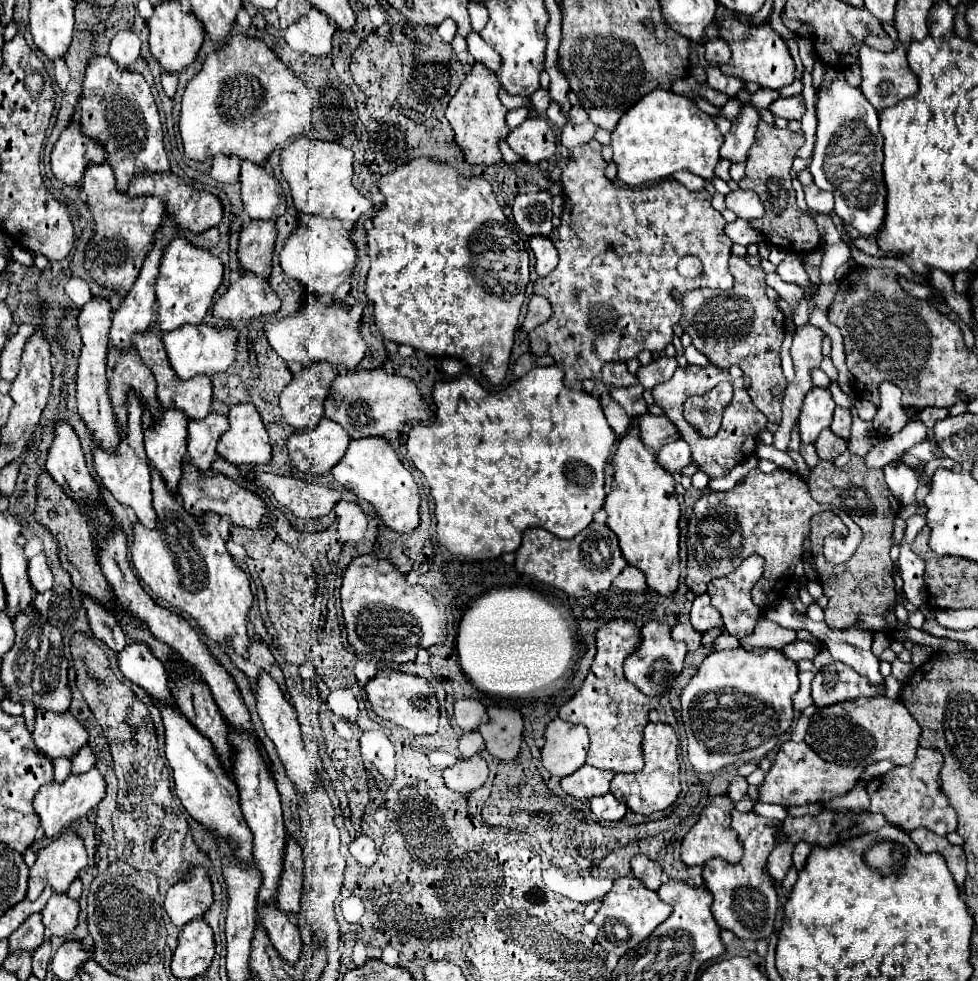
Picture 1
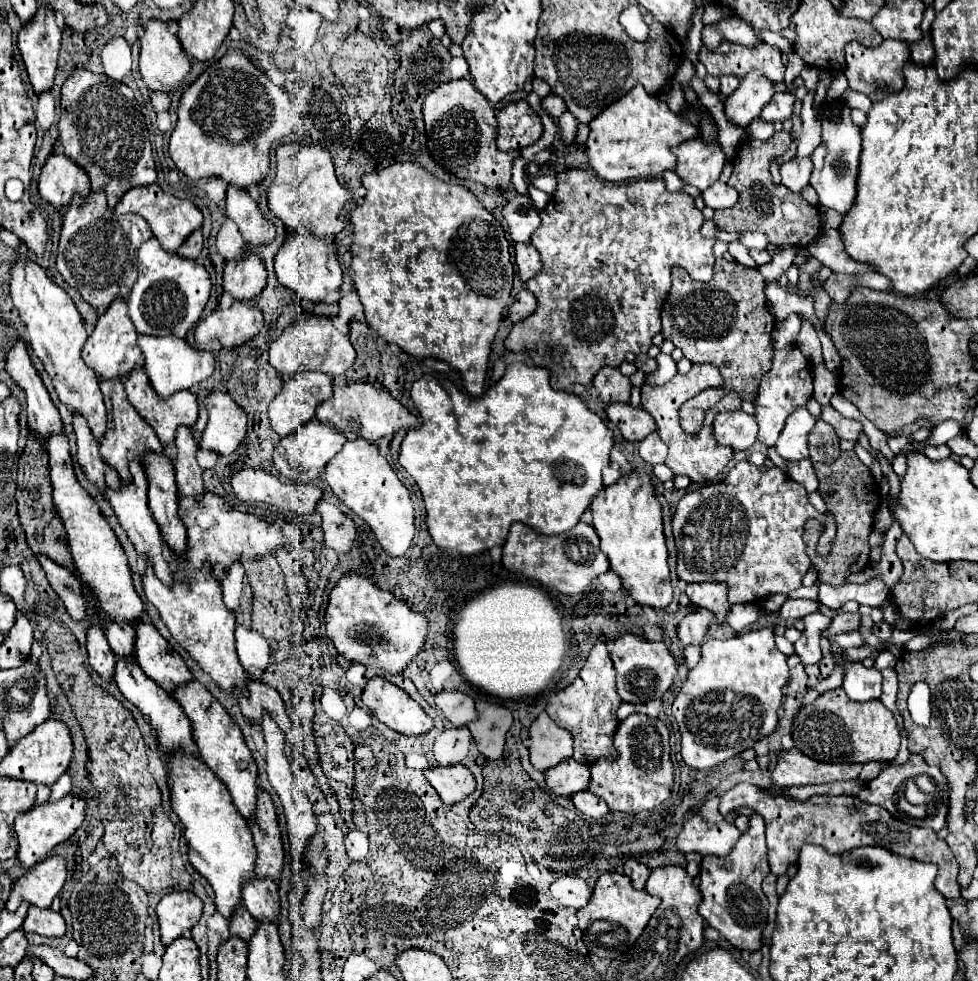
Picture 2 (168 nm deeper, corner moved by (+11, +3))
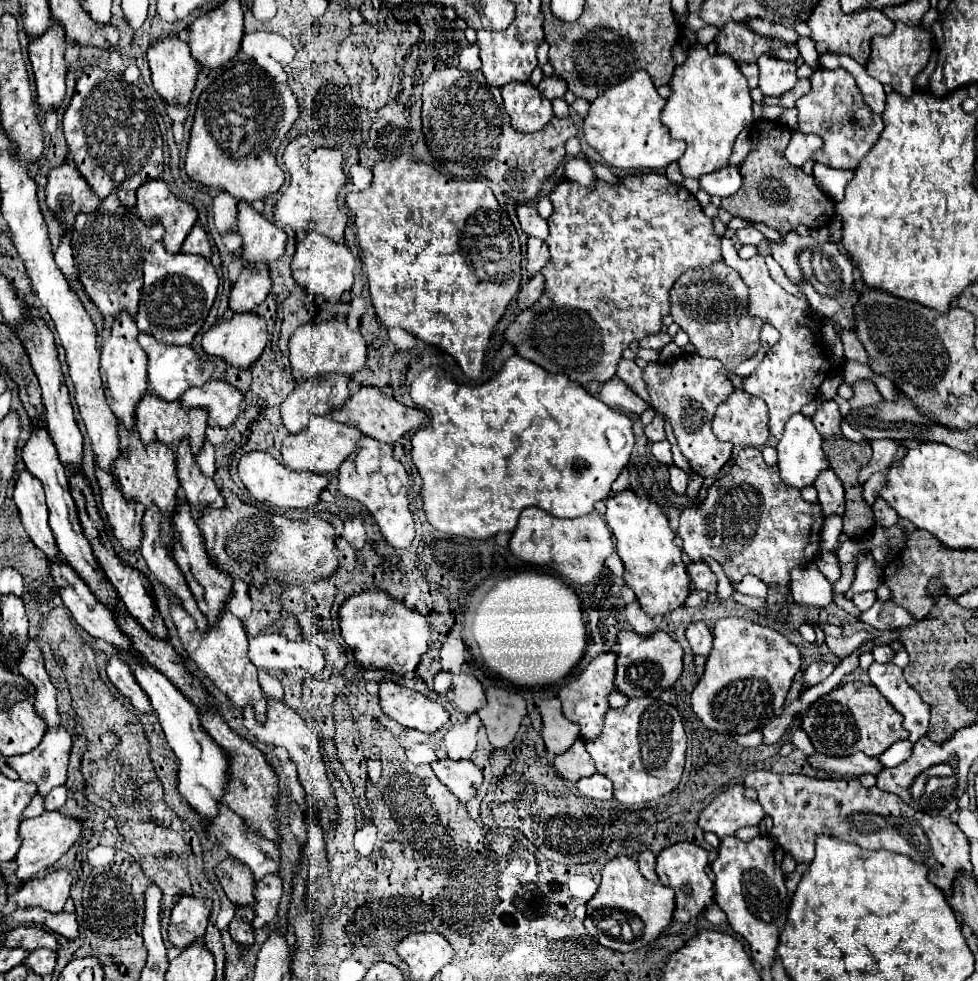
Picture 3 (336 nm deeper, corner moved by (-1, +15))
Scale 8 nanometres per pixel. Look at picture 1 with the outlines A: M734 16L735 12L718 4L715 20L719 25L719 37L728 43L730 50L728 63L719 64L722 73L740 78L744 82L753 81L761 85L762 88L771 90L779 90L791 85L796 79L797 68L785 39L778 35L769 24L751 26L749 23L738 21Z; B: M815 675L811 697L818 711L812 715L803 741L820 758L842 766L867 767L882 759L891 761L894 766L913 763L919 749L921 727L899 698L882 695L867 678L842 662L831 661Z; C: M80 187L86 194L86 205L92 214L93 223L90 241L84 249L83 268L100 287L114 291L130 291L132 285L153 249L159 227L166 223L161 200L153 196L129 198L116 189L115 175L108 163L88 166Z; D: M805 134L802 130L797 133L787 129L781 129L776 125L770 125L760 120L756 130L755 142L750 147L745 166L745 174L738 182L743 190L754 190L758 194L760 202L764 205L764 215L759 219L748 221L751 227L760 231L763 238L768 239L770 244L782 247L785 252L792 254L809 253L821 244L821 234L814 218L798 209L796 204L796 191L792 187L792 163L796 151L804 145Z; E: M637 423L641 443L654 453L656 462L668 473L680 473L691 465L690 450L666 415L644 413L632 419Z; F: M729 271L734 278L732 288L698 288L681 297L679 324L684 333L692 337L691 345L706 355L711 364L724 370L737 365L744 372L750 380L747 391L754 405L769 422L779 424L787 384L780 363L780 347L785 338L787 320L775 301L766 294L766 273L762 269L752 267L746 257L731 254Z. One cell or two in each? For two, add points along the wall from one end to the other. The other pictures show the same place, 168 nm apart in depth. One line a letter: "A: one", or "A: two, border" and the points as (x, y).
A: one
B: two, border (881, 694), (858, 696), (818, 708)
C: one
D: one
E: two, border (680, 438), (664, 443), (653, 452)
F: one

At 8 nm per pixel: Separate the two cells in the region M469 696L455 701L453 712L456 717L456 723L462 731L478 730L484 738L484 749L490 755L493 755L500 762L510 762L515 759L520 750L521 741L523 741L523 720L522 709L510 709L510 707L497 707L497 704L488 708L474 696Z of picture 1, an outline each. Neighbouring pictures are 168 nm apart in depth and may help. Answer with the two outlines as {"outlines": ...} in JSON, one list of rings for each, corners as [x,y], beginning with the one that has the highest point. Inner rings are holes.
{"outlines":[[[[469,696],[462,698],[461,700],[455,701],[453,712],[456,717],[456,723],[462,731],[475,731],[478,730],[478,726],[489,721],[487,715],[487,707],[480,702],[474,696],[472,699],[468,699]]],[[[497,704],[487,708],[489,721],[478,726],[478,731],[484,738],[484,749],[500,762],[510,762],[515,759],[523,741],[522,709],[497,707]]]]}

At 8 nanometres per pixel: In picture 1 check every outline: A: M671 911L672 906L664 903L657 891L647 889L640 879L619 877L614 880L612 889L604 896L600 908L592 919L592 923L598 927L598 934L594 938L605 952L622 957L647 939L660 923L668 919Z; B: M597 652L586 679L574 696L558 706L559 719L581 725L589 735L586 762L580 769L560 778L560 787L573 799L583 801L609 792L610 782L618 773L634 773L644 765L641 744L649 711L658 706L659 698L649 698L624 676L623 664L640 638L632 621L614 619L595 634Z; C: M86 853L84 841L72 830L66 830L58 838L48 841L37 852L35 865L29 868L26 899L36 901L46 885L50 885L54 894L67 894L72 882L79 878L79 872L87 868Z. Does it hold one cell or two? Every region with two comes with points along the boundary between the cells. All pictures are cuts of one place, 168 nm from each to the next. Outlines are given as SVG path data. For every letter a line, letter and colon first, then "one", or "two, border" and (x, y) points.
A: one
B: two, border (585, 764), (608, 769), (614, 774)
C: one

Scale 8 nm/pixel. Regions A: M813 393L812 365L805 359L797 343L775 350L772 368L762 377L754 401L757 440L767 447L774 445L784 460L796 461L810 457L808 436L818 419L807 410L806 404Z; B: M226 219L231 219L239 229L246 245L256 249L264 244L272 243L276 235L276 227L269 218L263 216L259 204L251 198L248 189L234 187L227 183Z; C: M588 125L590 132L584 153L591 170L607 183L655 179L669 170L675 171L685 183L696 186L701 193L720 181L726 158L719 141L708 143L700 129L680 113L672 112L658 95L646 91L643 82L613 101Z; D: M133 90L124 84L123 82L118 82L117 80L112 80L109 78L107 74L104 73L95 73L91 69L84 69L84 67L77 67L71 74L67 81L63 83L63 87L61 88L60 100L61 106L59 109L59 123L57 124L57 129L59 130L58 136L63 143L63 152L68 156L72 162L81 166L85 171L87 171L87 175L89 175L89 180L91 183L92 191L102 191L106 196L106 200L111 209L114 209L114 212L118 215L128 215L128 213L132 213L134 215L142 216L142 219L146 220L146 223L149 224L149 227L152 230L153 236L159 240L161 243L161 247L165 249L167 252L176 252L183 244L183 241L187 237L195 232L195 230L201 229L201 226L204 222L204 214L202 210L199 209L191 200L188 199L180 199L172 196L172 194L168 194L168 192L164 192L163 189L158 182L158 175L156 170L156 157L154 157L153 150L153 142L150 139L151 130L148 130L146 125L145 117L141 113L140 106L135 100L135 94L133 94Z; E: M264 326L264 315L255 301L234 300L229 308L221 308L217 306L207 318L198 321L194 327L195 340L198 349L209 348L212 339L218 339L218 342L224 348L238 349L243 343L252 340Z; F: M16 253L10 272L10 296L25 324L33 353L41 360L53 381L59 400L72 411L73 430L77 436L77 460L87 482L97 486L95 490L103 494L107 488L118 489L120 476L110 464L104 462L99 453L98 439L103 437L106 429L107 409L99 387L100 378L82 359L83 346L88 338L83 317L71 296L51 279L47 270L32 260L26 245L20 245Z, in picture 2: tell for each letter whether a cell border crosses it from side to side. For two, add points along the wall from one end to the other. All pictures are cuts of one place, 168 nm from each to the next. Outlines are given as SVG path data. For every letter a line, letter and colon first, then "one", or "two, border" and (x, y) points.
A: two, border (805, 406), (798, 406), (785, 419), (784, 426), (780, 430), (774, 444)
B: one
C: two, border (700, 134), (683, 140), (671, 150), (676, 160), (675, 170)
D: two, border (155, 183), (131, 187), (116, 202), (113, 206), (114, 208)
E: one
F: two, border (72, 411), (77, 412), (85, 420), (89, 431), (97, 439)

